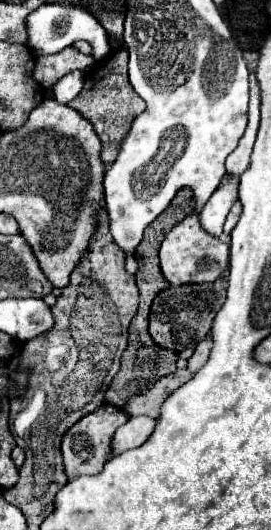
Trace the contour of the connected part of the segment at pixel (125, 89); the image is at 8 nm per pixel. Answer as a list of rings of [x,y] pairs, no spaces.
[[[125,46],[113,48],[103,60],[95,62],[95,66],[87,70],[83,90],[79,92],[77,98],[73,98],[67,104],[73,110],[77,110],[79,114],[83,114],[83,118],[87,118],[93,124],[93,130],[97,132],[97,136],[101,140],[101,146],[103,146],[101,148],[103,164],[109,164],[115,158],[115,152],[119,148],[119,140],[123,140],[123,136],[127,134],[127,128],[131,126],[131,120],[139,112],[143,112],[143,108],[145,108],[143,100],[135,94],[135,90],[129,84],[127,60],[129,60],[129,52],[127,52]]]

